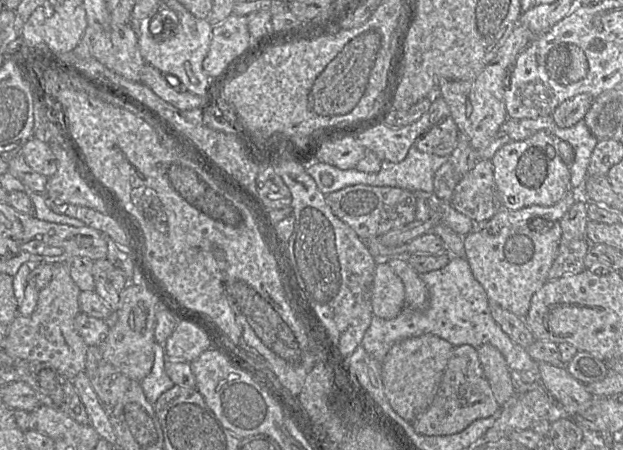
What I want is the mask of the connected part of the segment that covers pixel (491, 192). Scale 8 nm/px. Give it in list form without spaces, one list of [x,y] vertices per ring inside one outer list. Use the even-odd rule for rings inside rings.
[[[479,160],[461,177],[450,201],[459,213],[476,222],[487,222],[501,208],[491,160]]]

